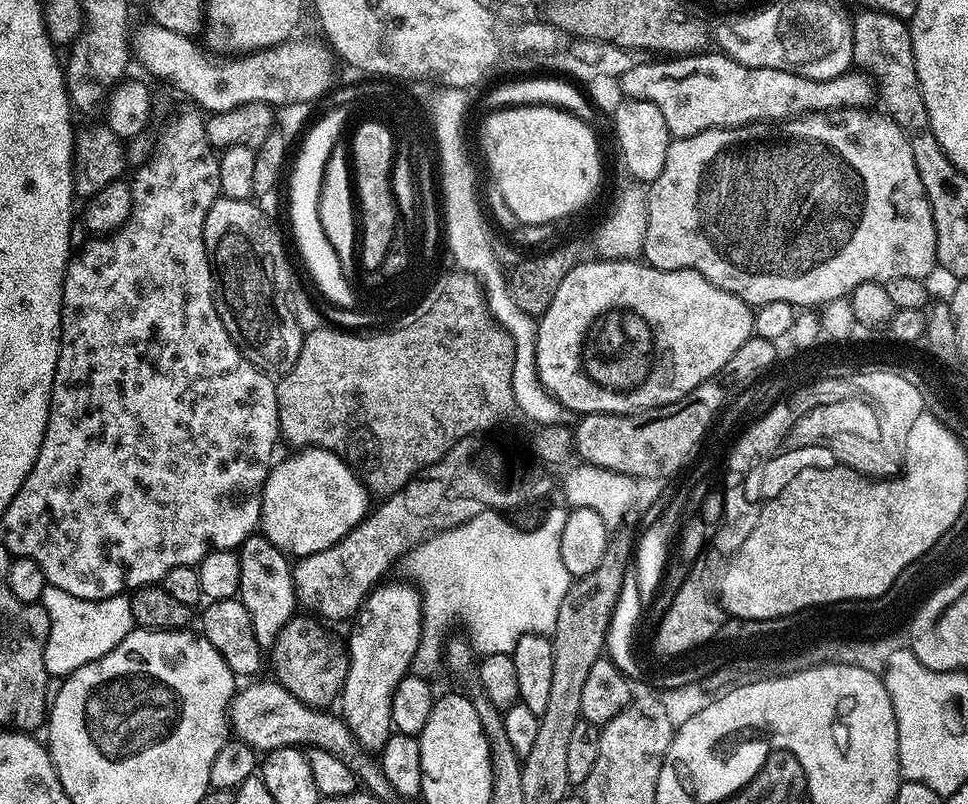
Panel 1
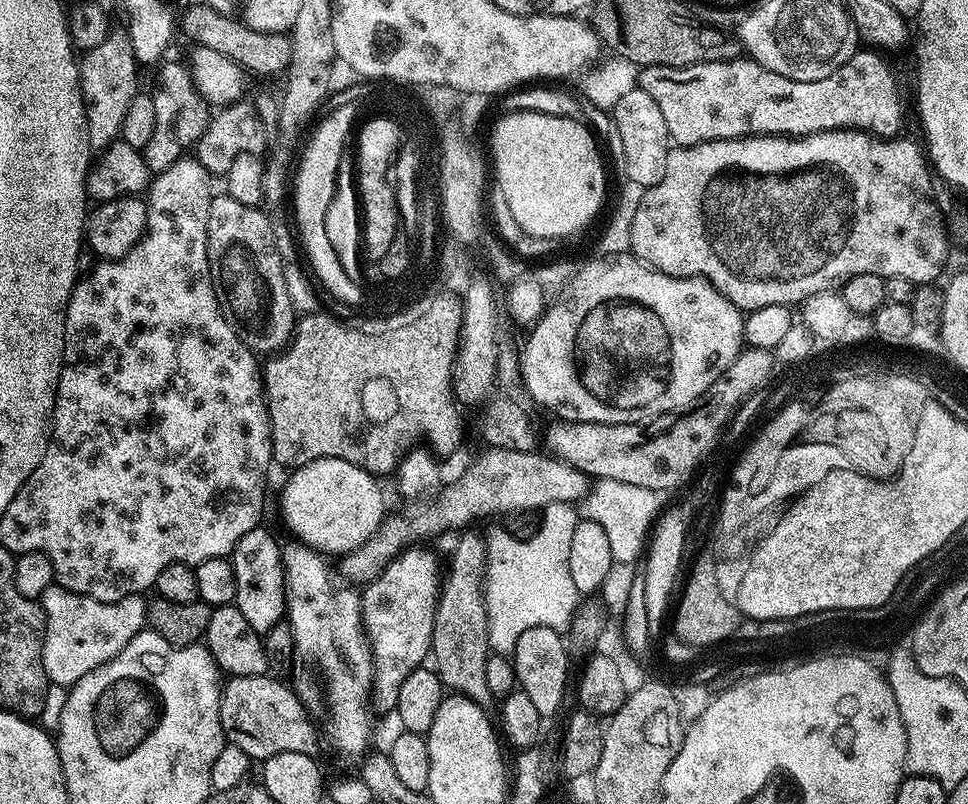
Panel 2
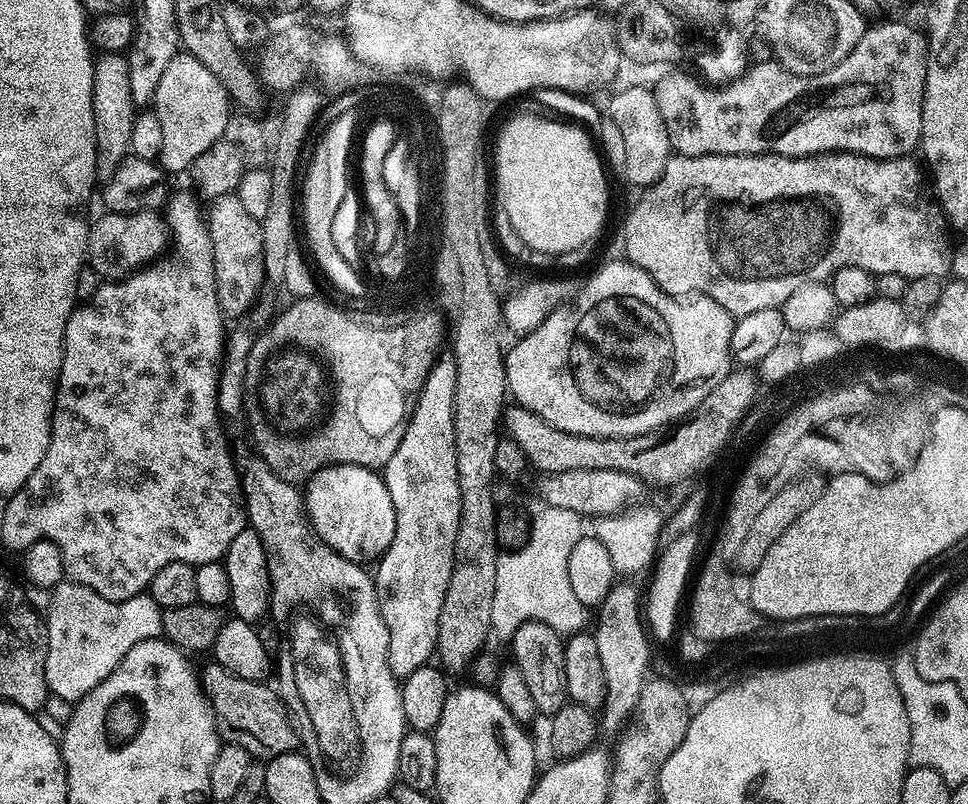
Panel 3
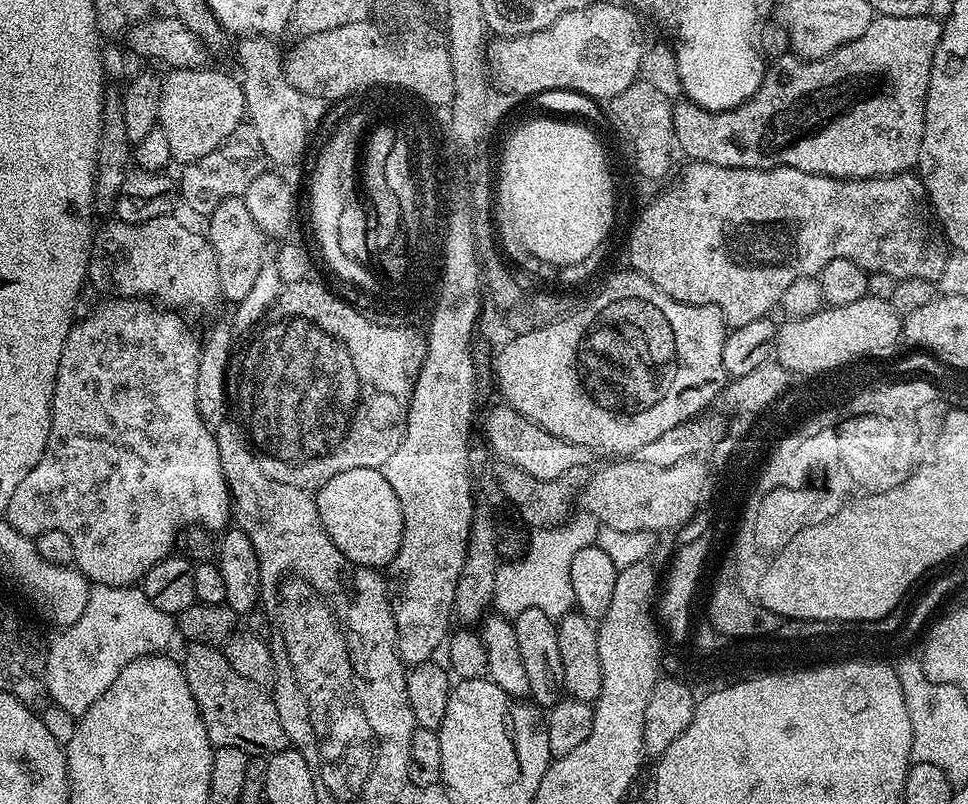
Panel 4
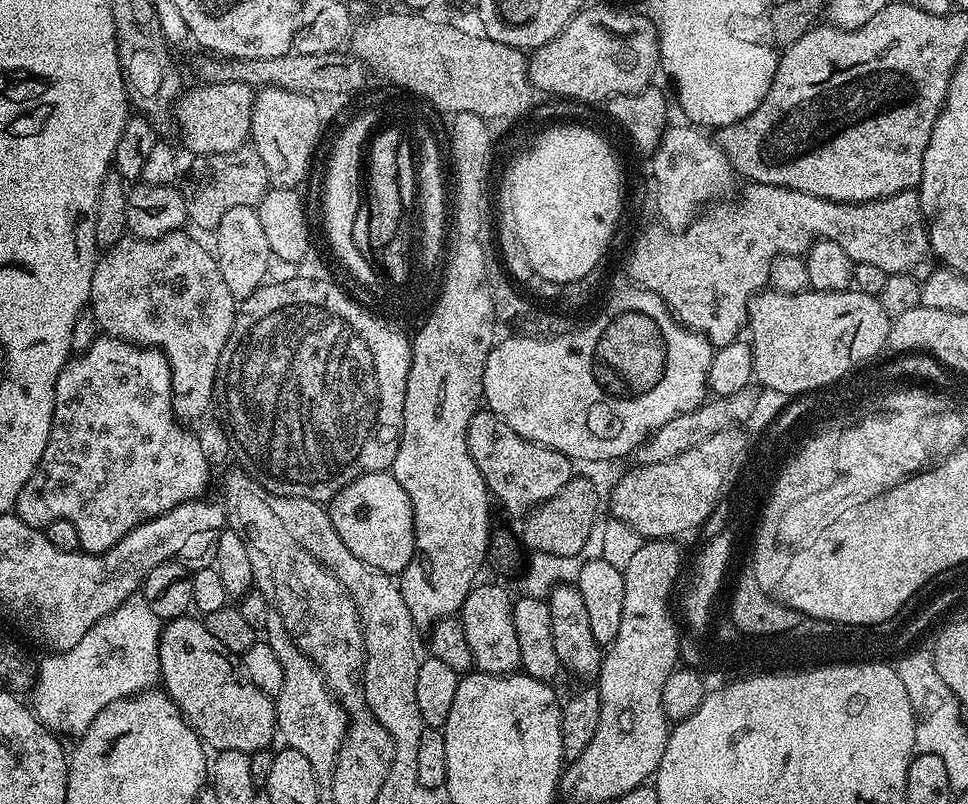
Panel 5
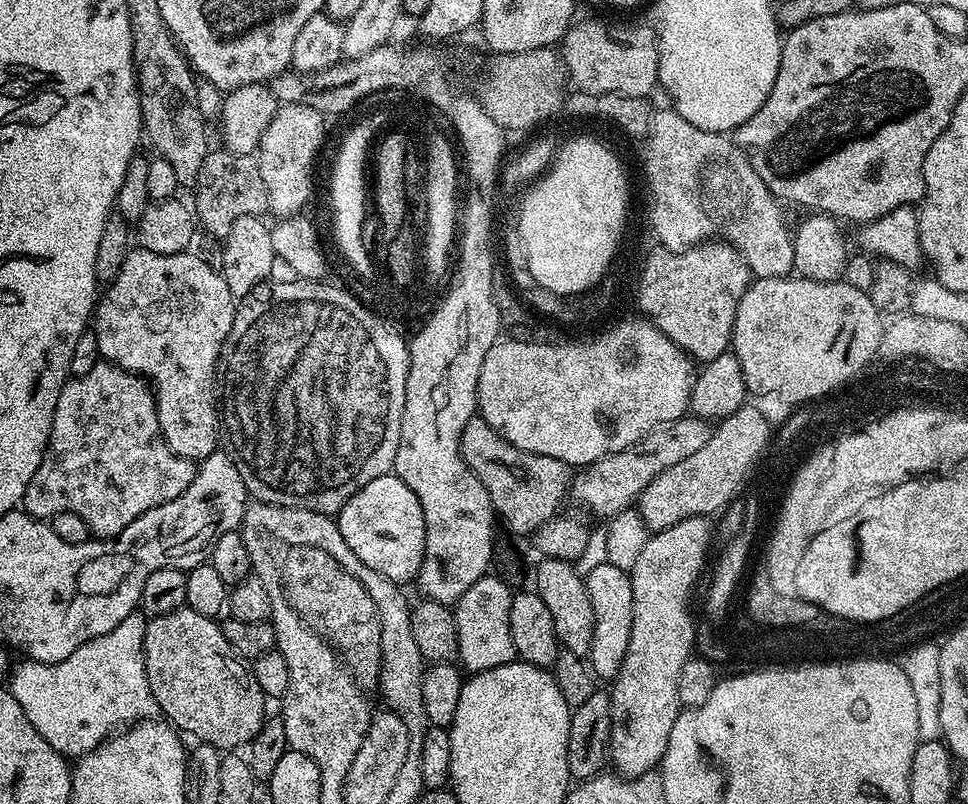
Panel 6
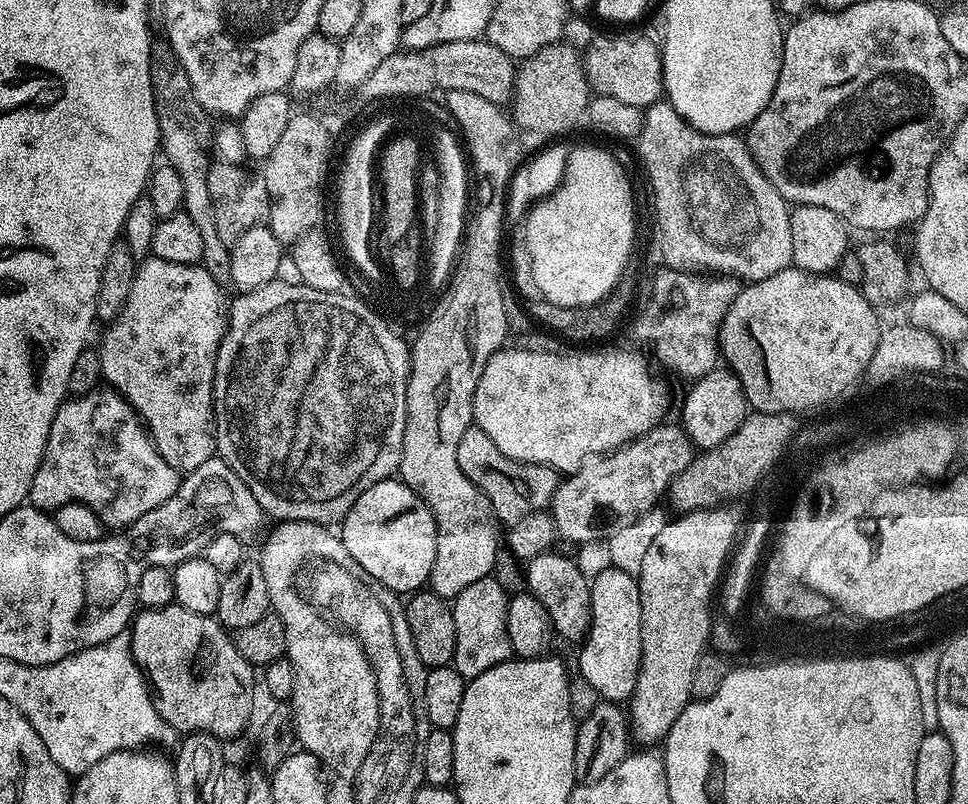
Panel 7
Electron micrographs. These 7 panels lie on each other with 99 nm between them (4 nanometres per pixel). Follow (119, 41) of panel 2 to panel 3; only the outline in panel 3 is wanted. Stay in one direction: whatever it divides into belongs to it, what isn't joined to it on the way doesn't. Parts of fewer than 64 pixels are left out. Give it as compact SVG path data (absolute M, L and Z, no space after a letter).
M104 54L94 63L94 138L96 139L96 174L101 181L112 177L114 170L130 153L130 134L138 111L133 103L128 58L124 54Z

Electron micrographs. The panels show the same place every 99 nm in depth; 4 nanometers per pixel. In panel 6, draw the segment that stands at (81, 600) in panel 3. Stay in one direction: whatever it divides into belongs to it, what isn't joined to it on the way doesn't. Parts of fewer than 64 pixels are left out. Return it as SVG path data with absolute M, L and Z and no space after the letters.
M133 614L118 622L108 634L102 634L74 650L70 658L62 658L57 664L38 664L35 660L25 659L24 664L15 665L10 676L12 697L22 706L30 726L54 746L54 750L65 758L79 758L109 739L115 724L127 725L136 722L145 714L153 711L154 701L148 685L146 662L144 661L144 635L146 620L143 615Z

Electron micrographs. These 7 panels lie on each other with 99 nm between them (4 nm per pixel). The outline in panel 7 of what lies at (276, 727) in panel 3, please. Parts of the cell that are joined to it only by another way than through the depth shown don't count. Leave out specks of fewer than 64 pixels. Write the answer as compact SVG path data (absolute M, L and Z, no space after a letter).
M175 602L165 608L145 608L135 613L130 624L132 656L150 685L152 701L162 718L177 733L208 732L228 742L248 724L252 716L253 665L238 654L235 639L221 626L215 615L203 616Z

